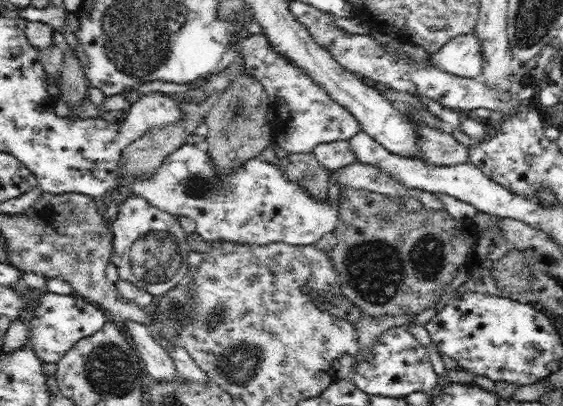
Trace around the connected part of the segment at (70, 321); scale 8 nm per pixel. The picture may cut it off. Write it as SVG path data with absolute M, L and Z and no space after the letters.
M46 291L33 302L25 321L29 324L30 341L36 357L44 363L57 364L78 340L98 332L109 318L105 310L89 303L83 296Z

